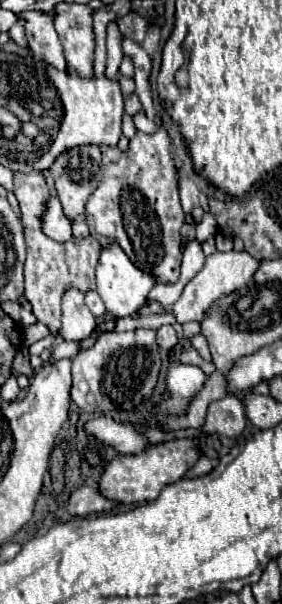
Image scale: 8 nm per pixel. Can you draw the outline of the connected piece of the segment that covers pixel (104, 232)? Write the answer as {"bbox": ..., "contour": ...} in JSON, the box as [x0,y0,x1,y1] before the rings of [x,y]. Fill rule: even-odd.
{"bbox":[85,129,185,285],"contour":[[[159,129],[153,135],[137,131],[119,161],[105,167],[99,187],[89,197],[85,217],[91,235],[103,247],[117,243],[137,269],[149,271],[157,283],[171,285],[177,283],[181,271],[183,247],[179,231],[185,223],[185,211],[179,201],[177,173],[169,143],[165,129]]]}

